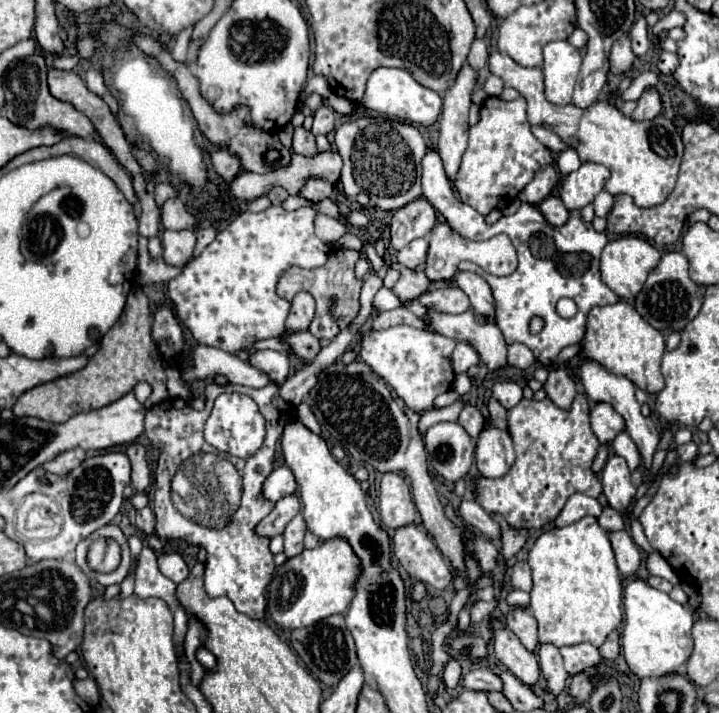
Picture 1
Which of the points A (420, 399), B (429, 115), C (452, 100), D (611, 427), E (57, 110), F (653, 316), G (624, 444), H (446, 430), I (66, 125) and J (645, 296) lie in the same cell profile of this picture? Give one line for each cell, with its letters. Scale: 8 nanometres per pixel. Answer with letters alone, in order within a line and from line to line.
A
B
C
D
E I
F J
G
H

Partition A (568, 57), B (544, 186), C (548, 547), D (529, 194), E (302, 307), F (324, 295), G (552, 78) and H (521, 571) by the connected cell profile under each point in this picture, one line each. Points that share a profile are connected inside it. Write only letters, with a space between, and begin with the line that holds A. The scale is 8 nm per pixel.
A G
B D
C
E
F
H

